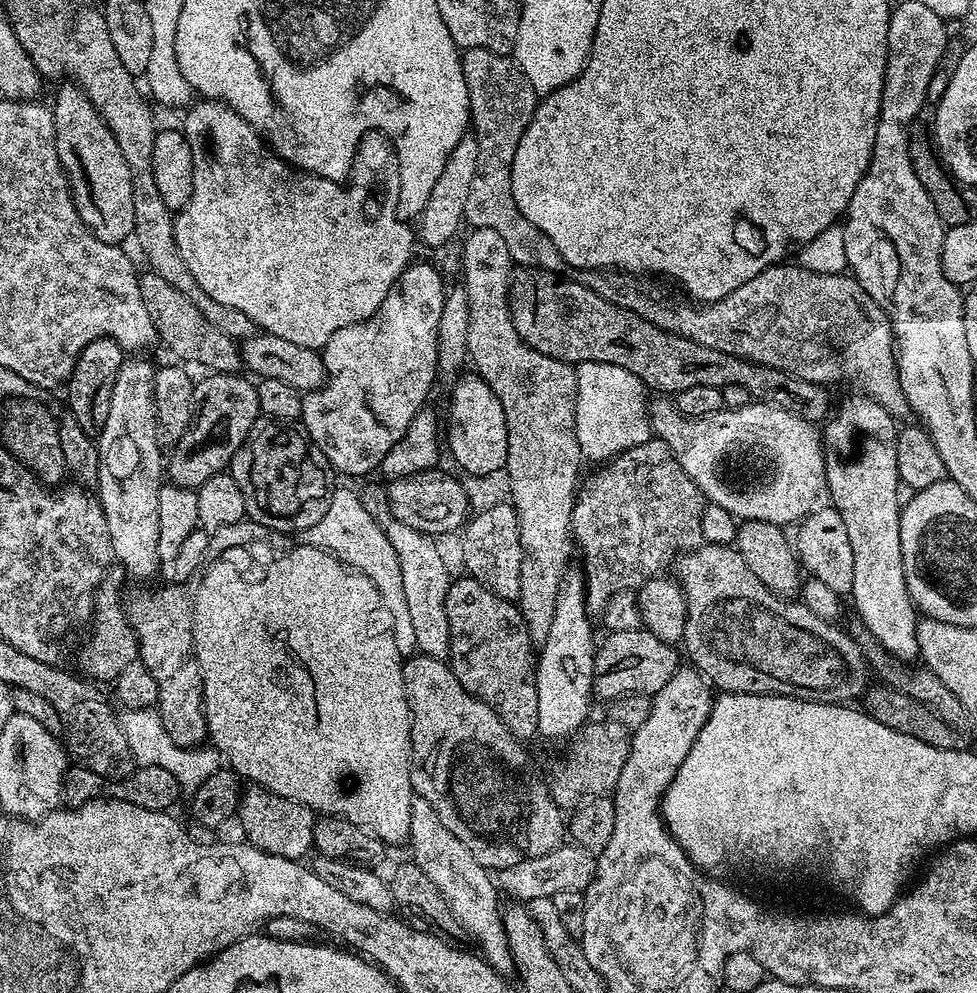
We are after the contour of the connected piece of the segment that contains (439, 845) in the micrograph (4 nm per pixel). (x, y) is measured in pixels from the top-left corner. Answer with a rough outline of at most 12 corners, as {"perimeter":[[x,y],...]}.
{"perimeter":[[412,802],[411,859],[497,973],[515,969],[501,893],[434,814]]}

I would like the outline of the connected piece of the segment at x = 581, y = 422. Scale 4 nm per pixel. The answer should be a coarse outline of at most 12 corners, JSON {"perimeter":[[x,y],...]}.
{"perimeter":[[622,366],[576,370],[585,461],[653,439],[646,389]]}

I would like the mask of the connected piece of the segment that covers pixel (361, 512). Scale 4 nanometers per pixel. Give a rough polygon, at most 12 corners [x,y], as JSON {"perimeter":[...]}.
{"perimeter":[[348,488],[302,533],[357,570],[396,564],[384,531]]}

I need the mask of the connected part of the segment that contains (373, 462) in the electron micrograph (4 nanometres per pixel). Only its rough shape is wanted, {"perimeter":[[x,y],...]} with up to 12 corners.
{"perimeter":[[409,263],[322,349],[302,428],[376,472],[438,380],[446,283]]}

